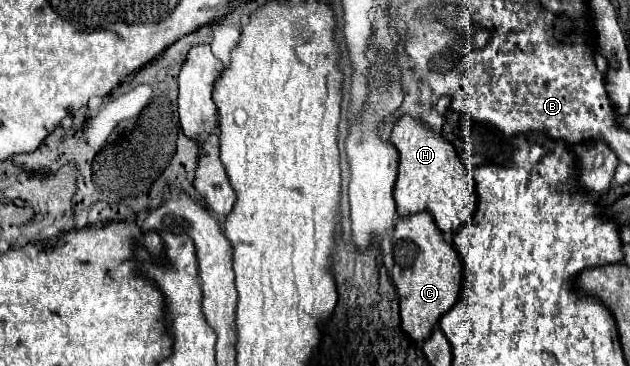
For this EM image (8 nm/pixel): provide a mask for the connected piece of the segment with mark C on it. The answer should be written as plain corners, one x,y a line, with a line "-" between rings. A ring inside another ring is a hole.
416,213
408,217
398,217
392,235
394,245
394,269
392,281
400,295
400,317
402,329
414,341
426,341
432,335
432,329
438,325
440,317
452,309
458,301
464,269
462,257
454,245
446,243
440,229
436,227
430,213

